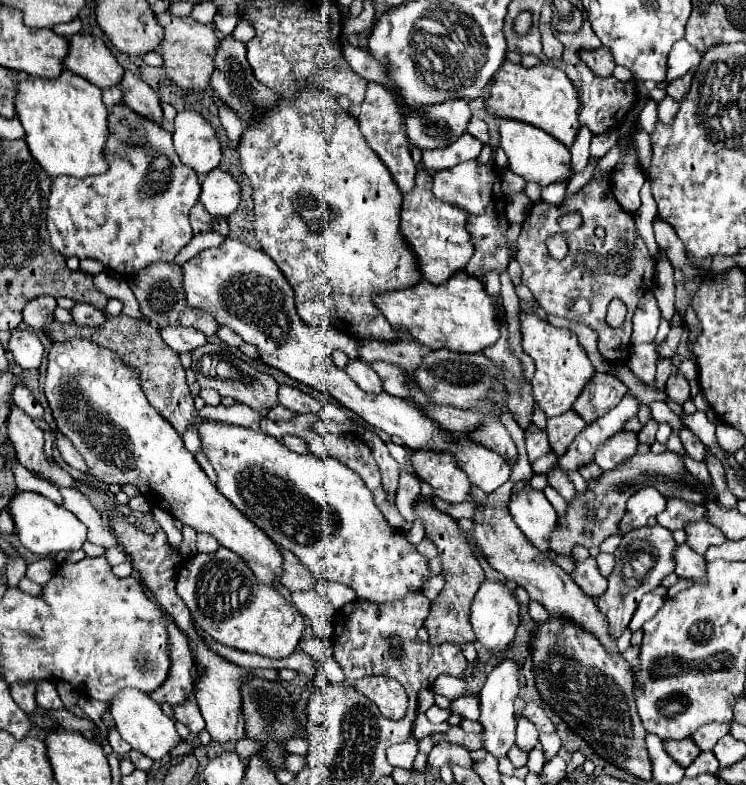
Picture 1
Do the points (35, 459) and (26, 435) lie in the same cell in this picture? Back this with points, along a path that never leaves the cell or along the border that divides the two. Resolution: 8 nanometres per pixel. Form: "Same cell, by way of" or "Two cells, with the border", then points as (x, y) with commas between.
Same cell, by way of (37, 456)

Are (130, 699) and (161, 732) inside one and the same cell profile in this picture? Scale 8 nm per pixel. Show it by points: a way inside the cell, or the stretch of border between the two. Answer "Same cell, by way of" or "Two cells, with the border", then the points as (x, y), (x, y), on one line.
Same cell, by way of (143, 715)

